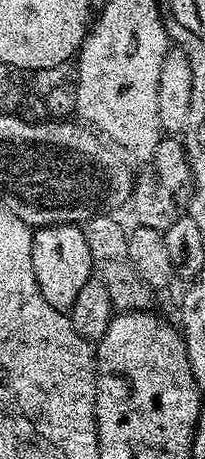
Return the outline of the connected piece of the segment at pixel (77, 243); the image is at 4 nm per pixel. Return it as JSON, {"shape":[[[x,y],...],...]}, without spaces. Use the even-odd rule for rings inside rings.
{"shape":[[[50,224],[34,232],[32,238],[32,270],[44,294],[44,302],[56,310],[69,313],[76,302],[76,294],[84,282],[92,278],[92,258],[88,254],[86,233],[77,224]]]}

